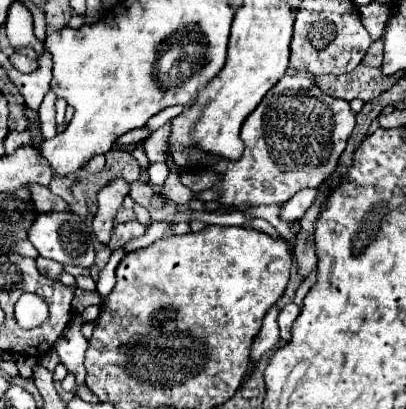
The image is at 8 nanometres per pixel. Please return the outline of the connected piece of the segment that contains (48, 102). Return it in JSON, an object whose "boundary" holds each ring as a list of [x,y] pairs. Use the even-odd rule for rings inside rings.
{"boundary":[[[50,89],[46,95],[44,95],[44,101],[38,109],[38,115],[40,120],[40,126],[44,139],[51,139],[57,135],[57,123],[55,120],[55,103],[56,95],[54,91]]]}

